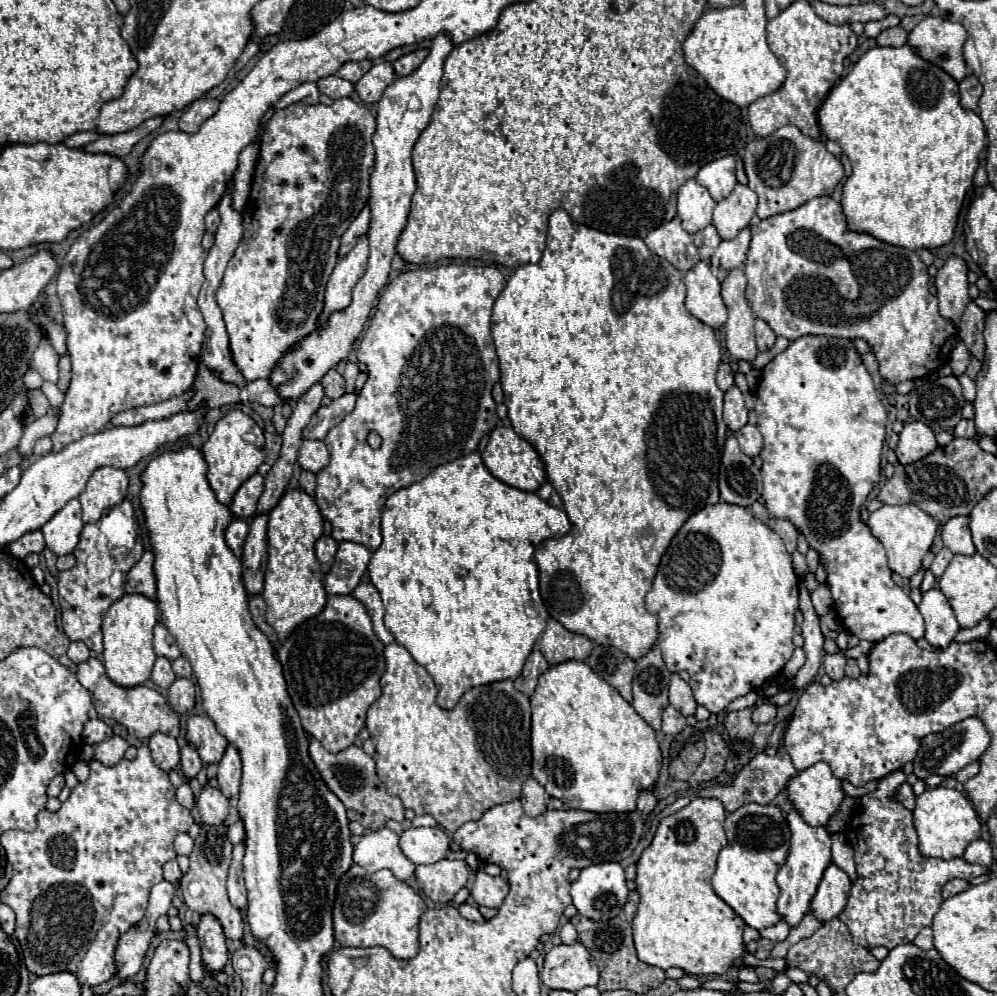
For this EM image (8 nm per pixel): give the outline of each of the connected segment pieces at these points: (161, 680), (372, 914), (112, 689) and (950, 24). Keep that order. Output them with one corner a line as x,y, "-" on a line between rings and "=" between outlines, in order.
158,657
158,659
156,659
150,679
152,679
160,689
168,689
168,687
174,683
176,675
174,675
174,671
172,671
172,667
170,667
170,661
168,661
166,657
=
352,865
338,885
334,937
342,947
384,947
396,959
412,959
418,953
418,919
424,911
422,895
398,881
388,869
370,875
=
90,657
88,661
78,665
76,677
92,693
94,707
96,707
98,715
106,717
106,719
114,719
116,723
124,725
128,729
128,735
138,737
138,739
148,739
154,733
166,733
170,737
178,735
178,731
180,731
178,715
172,711
168,701
158,691
154,691
154,689
150,689
146,685
136,685
136,687
120,687
120,685
116,685
106,675
106,669
104,669
102,661
98,661
94,657
=
932,15
924,17
908,35
908,45
918,57
944,69
958,83
968,75
968,67
962,57
964,41
966,29
960,23

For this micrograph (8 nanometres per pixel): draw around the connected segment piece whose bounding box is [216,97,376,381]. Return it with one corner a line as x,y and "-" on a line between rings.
348,97
332,105
292,103
278,109
268,121
262,135
252,191
244,207
244,237
216,291
216,301
230,335
232,357
246,381
260,377
268,379
274,363
316,327
324,301
324,285
338,261
340,237
362,211
370,195
374,129
374,115

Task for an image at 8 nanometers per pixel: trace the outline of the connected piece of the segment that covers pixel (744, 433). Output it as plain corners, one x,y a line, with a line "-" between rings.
744,425
742,429
738,429
736,433
736,439
738,439
738,443
740,443
740,449
742,449
742,453
746,453
748,457
756,457
756,455
760,455
760,451
762,451
762,435
760,435
760,431
754,427
754,425

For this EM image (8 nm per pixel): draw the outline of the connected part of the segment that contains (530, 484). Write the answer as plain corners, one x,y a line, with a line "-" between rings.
494,427
490,433
490,441
480,455
488,471
510,487
516,487
522,491
536,491
546,481
544,463
540,461
536,449
528,441
518,437
512,427

